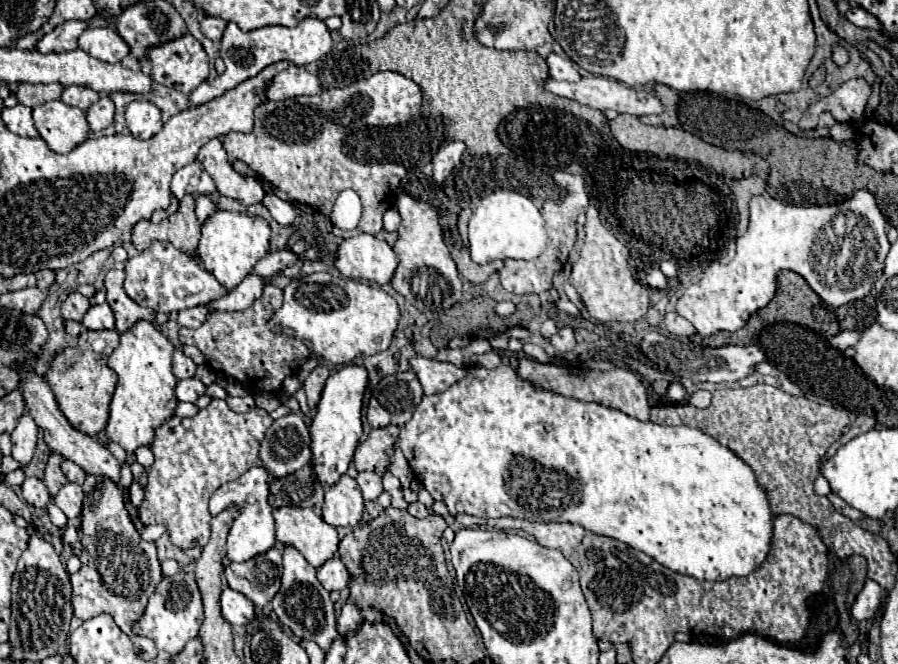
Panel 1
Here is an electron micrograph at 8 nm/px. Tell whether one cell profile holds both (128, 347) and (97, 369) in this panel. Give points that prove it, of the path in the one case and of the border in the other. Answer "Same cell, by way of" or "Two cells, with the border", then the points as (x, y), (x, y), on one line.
Two cells, with the border (105, 429), (109, 421), (110, 403), (118, 382), (117, 373), (107, 366), (107, 362), (113, 350), (118, 346), (120, 333)

